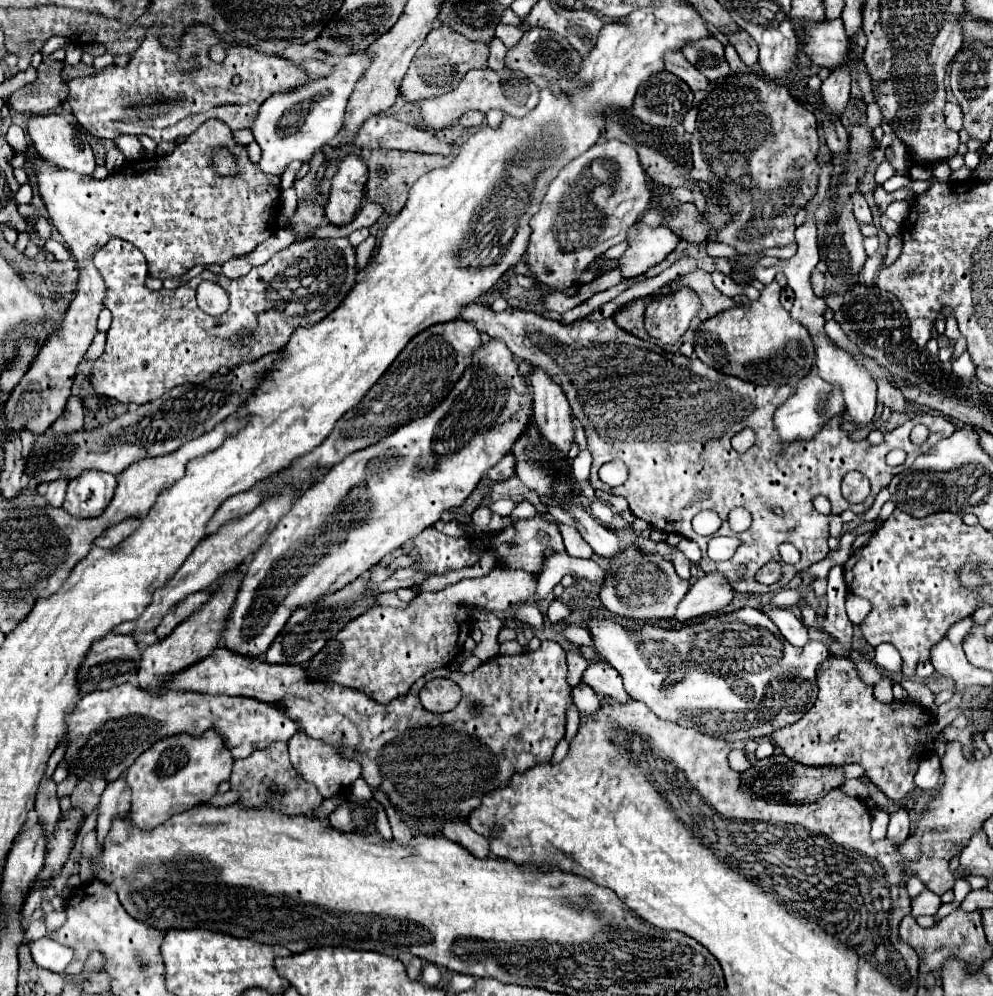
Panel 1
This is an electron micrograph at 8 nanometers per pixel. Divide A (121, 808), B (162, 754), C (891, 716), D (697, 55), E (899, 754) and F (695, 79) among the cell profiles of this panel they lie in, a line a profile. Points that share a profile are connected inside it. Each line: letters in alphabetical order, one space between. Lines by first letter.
A
B
C E
D
F

